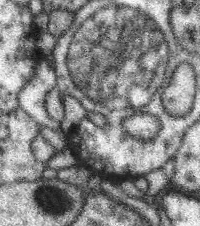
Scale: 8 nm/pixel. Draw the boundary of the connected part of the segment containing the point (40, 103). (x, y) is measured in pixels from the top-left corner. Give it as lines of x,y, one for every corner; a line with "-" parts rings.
38,56
32,76
28,79
27,84
23,86
18,94
18,108
22,109
32,120
35,120
37,124
44,125
52,130
60,132
61,137
62,132
60,130
60,123
52,120
45,109
46,93
55,87
55,84
55,70
48,65
47,56

